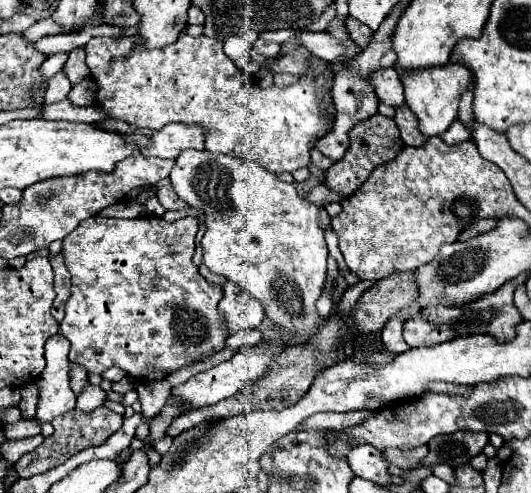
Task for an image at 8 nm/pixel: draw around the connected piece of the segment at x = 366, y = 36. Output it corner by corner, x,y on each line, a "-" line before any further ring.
347,17
347,29
349,29
351,39
353,39
361,49
365,49
367,43
369,43
369,39
371,39
371,35
373,35
373,31
371,31
369,27
365,27
363,23
357,23
355,19
349,19
349,17

